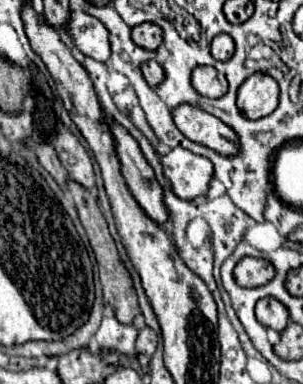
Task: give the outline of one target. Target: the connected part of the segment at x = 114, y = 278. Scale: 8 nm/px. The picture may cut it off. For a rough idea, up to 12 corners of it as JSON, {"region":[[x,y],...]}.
{"region":[[67,181],[97,257],[103,299],[121,323],[139,301],[95,197]]}

